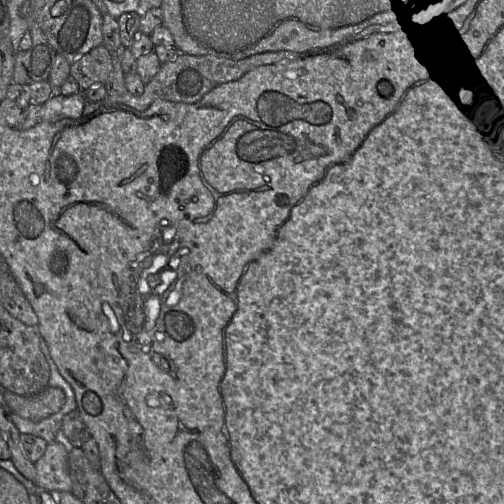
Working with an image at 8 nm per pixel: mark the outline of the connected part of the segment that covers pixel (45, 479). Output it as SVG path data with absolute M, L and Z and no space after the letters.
M55 440L48 444L43 456L34 463L36 485L47 491L71 492L68 451Z

